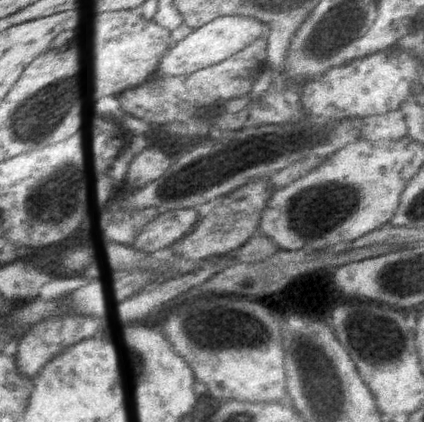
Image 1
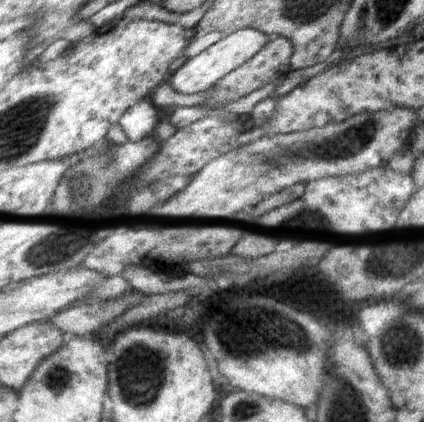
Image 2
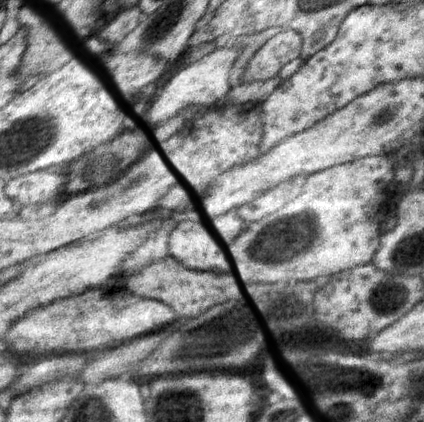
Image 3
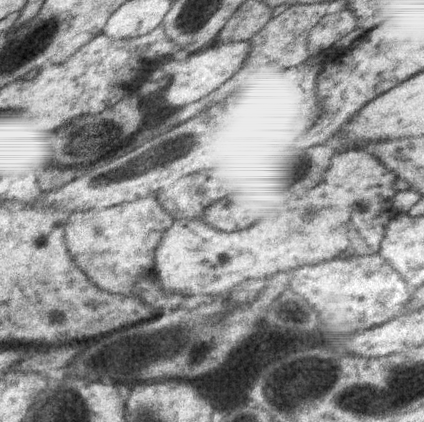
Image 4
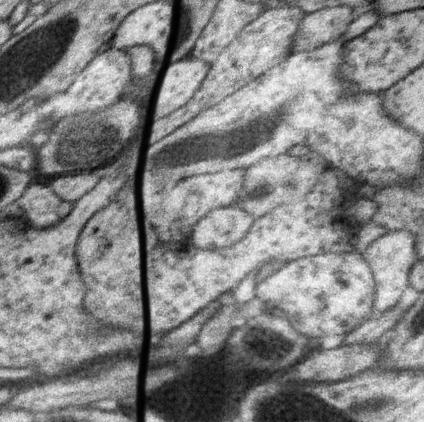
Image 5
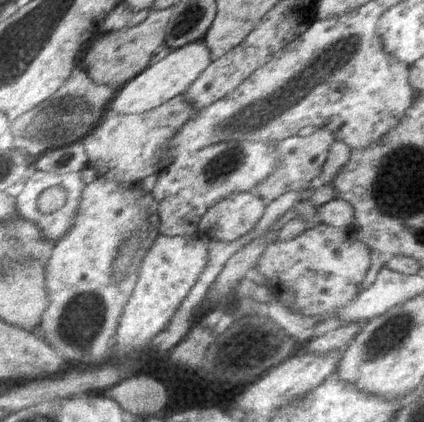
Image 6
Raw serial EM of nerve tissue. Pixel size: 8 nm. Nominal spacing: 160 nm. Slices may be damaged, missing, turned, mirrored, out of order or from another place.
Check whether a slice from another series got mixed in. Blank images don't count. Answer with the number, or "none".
none

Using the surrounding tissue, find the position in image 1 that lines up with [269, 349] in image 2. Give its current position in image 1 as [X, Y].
[257, 364]

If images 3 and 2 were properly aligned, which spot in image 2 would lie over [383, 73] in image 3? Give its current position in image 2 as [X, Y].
[389, 78]

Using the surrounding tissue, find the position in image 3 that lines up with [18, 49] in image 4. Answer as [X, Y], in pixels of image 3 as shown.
[16, 71]

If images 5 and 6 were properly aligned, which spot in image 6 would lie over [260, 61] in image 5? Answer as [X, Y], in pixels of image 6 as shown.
[269, 43]

